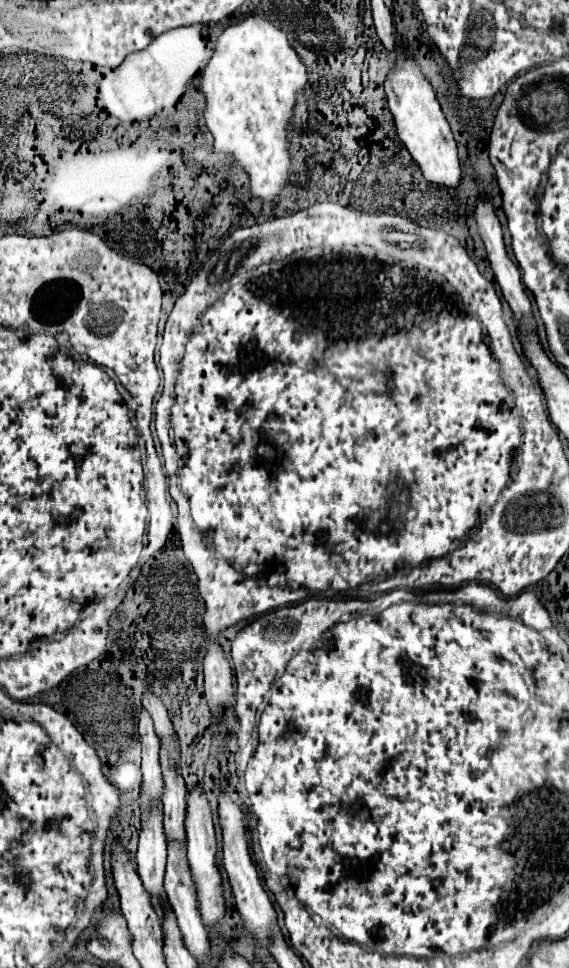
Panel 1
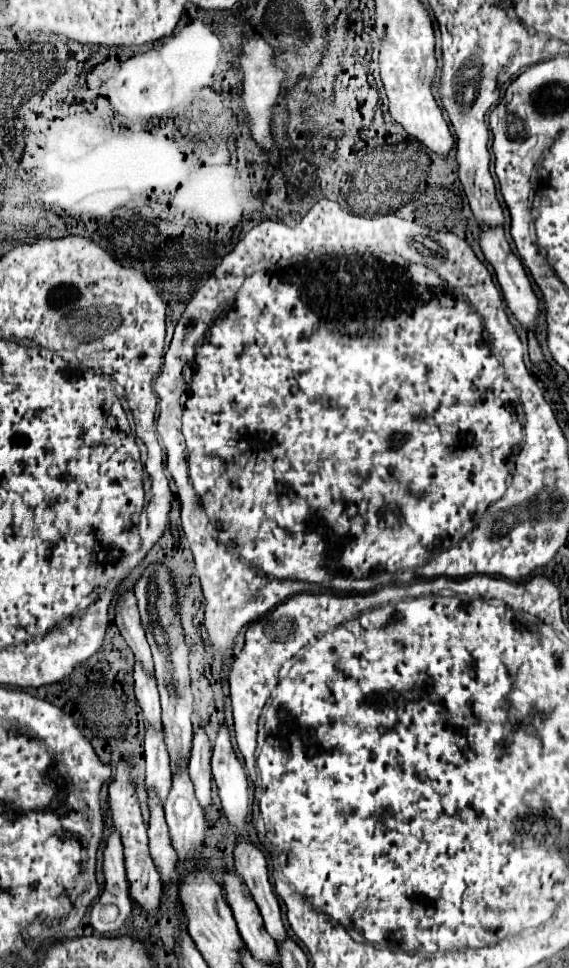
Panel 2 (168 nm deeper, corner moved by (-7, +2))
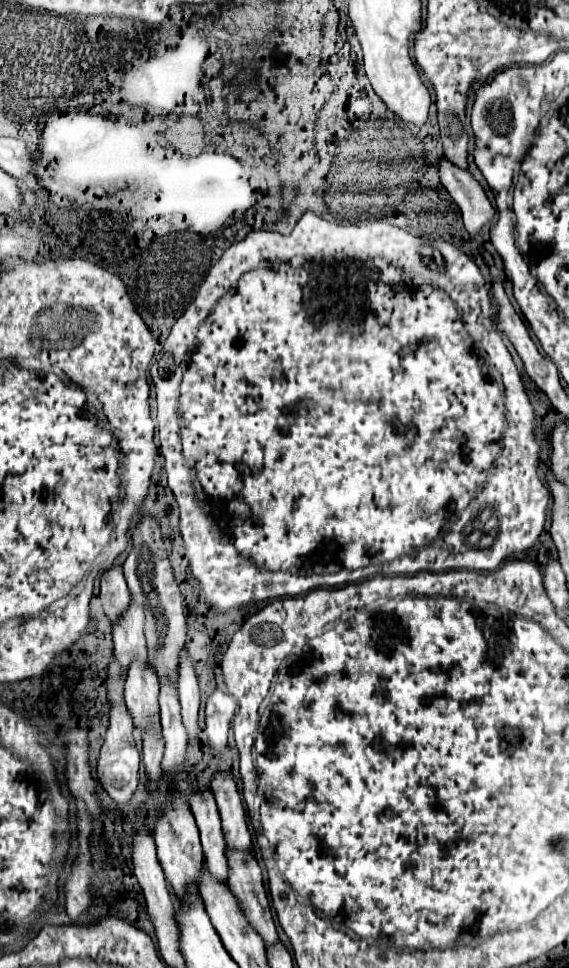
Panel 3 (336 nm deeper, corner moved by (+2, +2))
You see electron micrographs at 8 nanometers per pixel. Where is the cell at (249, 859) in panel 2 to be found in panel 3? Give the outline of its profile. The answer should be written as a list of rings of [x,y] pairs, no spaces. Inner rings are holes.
[[[216,772],[212,776],[210,788],[218,802],[226,844],[230,848],[248,850],[252,846],[252,842],[250,842],[248,826],[246,826],[246,810],[242,806],[242,798],[238,792],[238,784],[234,780],[234,774],[232,772]]]

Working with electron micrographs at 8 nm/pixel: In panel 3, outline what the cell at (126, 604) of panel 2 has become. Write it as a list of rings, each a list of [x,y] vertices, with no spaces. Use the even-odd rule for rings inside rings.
[[[112,566],[102,574],[102,590],[100,590],[100,600],[104,606],[106,616],[114,622],[114,618],[118,618],[118,614],[122,614],[122,610],[126,610],[128,602],[130,602],[130,592],[122,574],[122,566]]]

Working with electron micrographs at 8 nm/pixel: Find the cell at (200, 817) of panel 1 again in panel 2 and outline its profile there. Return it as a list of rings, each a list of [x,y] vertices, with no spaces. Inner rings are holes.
[[[195,726],[189,776],[195,786],[197,802],[201,804],[203,812],[209,812],[211,810],[211,744],[199,726]]]

